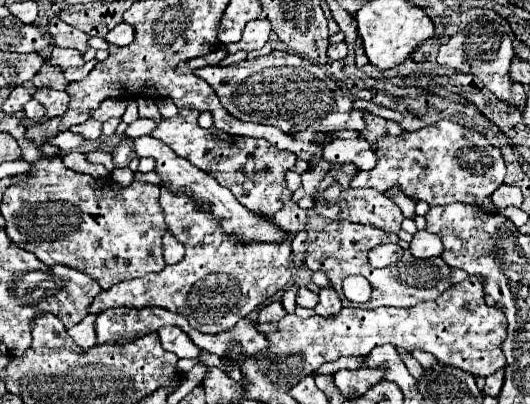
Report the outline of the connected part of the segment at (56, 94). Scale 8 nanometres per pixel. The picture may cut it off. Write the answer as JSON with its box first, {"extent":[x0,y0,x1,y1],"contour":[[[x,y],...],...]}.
{"extent":[33,87,69,123],"contour":[[[45,87],[45,89],[37,89],[33,97],[47,109],[45,119],[41,119],[39,123],[45,123],[45,121],[49,121],[53,117],[61,117],[67,111],[69,95],[65,91],[55,91],[55,89]]]}

